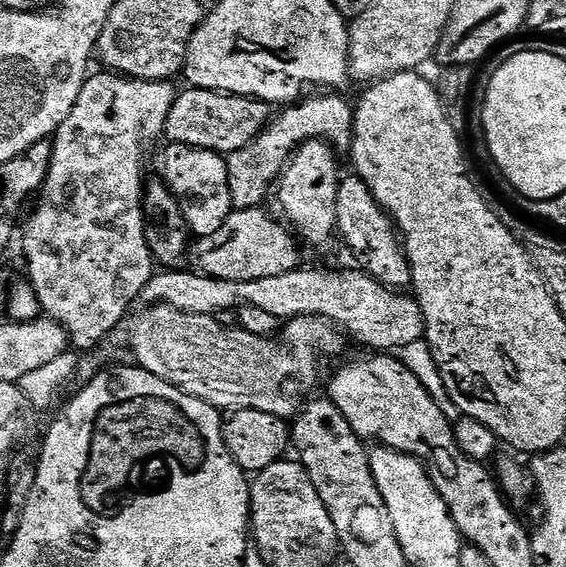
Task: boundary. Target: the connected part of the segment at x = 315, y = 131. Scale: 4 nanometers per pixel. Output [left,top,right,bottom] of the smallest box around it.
[226,95,355,209]

